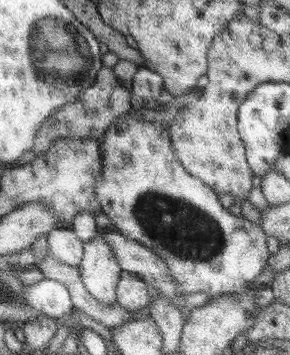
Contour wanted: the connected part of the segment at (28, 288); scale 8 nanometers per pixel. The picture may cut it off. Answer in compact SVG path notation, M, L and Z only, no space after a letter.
M47 278L33 286L24 284L22 298L37 314L53 319L69 315L74 308L68 288Z

